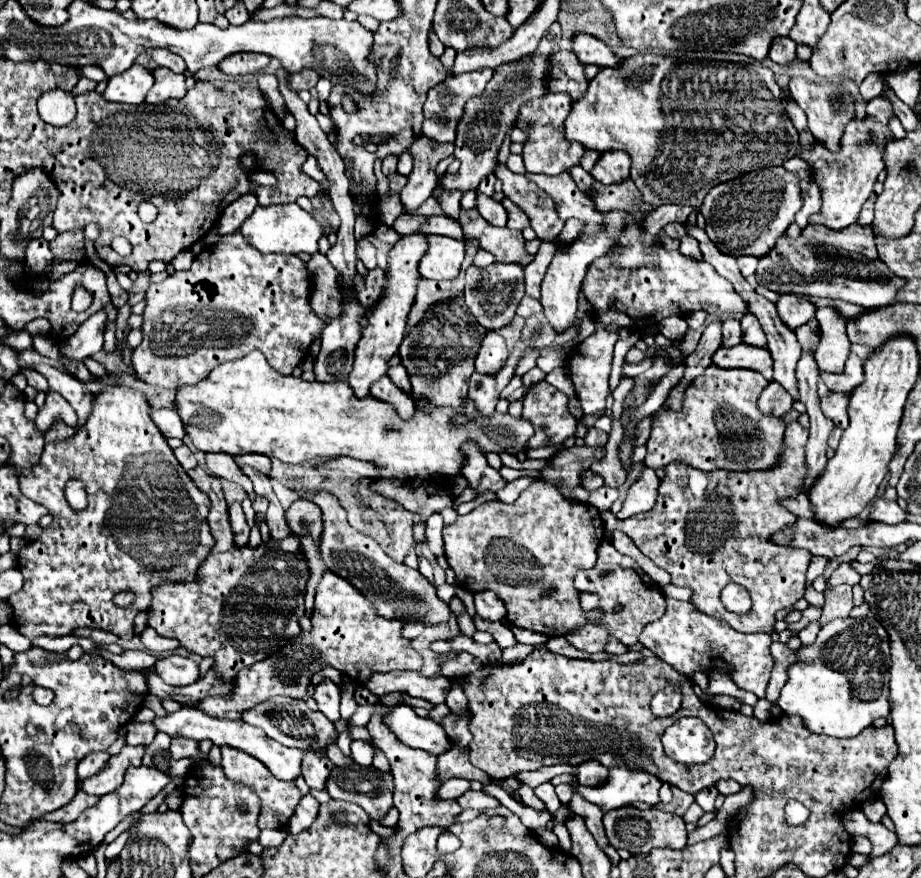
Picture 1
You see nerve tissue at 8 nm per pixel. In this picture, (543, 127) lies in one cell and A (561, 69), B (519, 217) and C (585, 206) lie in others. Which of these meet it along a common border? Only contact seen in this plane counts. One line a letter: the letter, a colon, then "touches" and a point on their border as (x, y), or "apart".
A: touches (562, 92)
B: apart
C: touches (546, 174)

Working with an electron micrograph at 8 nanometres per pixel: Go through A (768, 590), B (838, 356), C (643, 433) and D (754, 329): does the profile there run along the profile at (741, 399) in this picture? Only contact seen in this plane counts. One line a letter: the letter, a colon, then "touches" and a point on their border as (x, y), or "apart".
A: touches (733, 470)
B: apart
C: touches (651, 428)
D: apart

